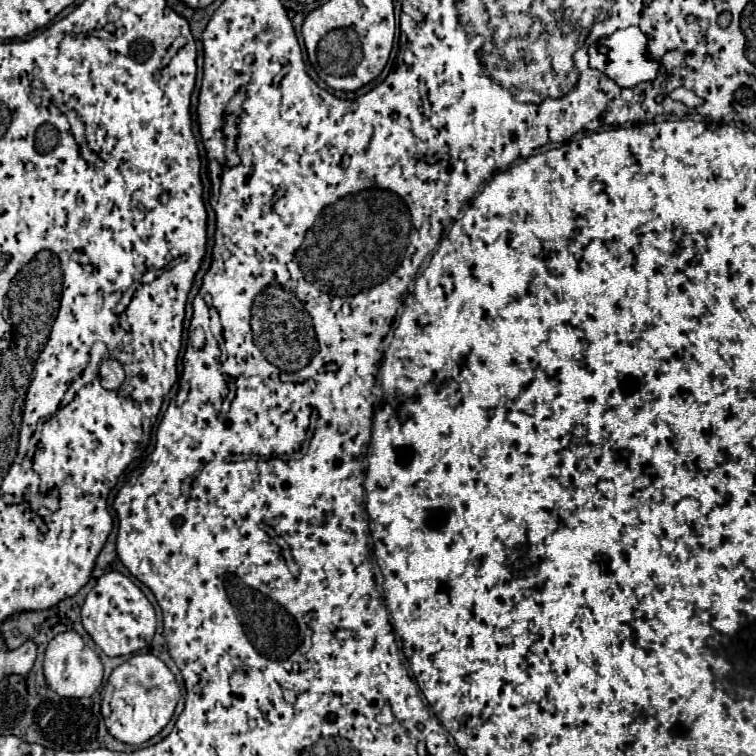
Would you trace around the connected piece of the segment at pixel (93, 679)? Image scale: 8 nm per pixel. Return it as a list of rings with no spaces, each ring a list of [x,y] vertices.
[[[66,631],[56,635],[46,649],[44,657],[44,675],[60,697],[90,697],[102,685],[102,663],[96,651],[92,651],[76,631]]]

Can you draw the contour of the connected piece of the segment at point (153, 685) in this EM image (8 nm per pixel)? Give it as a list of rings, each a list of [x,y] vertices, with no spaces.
[[[138,653],[116,667],[102,687],[102,717],[112,737],[122,743],[140,745],[168,725],[178,699],[180,687],[164,661],[152,653]]]

